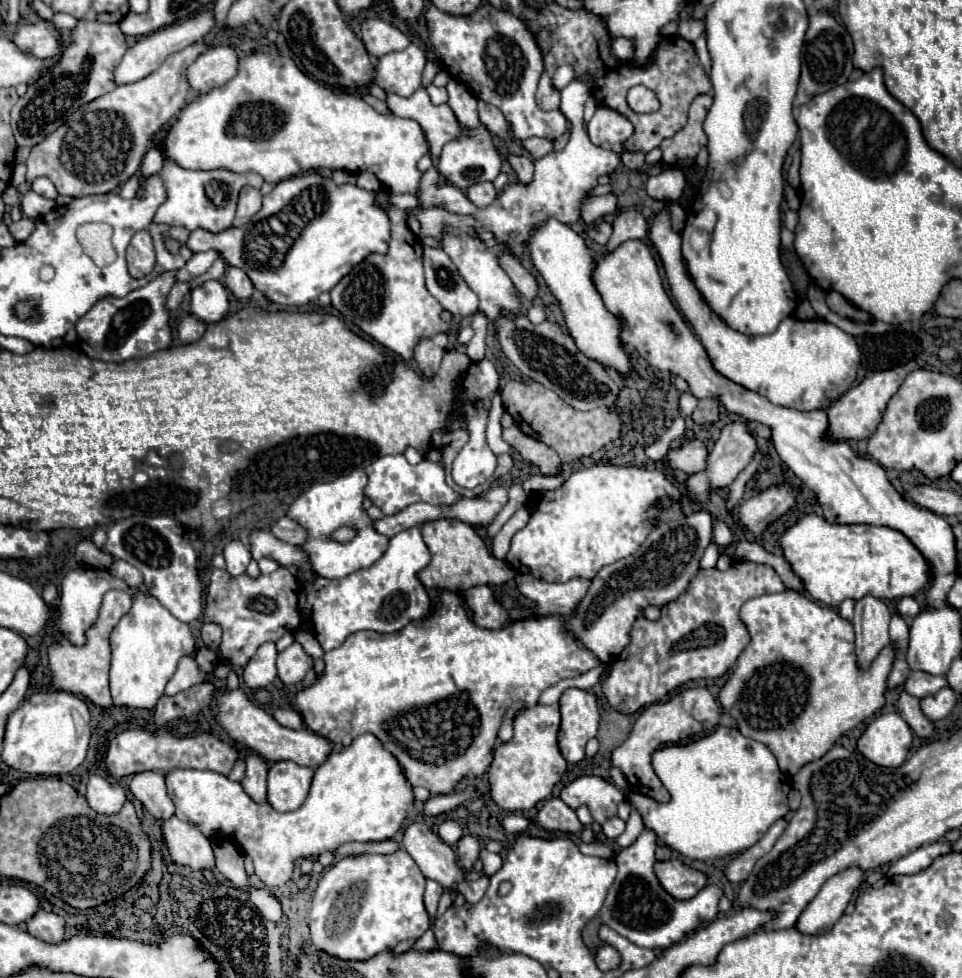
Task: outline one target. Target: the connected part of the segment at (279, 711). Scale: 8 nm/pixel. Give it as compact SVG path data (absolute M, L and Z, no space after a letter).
M274 708L272 716L274 716L282 726L292 728L292 730L302 730L302 726L304 726L300 714L298 714L296 710L292 710L292 708Z

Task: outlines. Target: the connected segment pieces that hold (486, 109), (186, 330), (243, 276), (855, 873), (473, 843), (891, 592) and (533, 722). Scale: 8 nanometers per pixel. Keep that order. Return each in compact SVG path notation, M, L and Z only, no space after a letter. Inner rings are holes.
M478 100L478 116L494 136L498 136L504 142L510 140L510 126L496 106L492 106L484 100Z
M188 312L180 322L178 322L178 340L188 344L188 342L196 342L202 334L204 334L204 322L200 322L200 318L196 318L192 312Z
M230 266L230 268L226 270L226 280L224 280L224 284L228 286L228 290L230 290L238 300L246 300L246 298L250 298L252 292L254 292L252 280L248 278L248 274L246 274L244 270L240 270L240 268L234 268L234 266Z
M848 868L824 882L816 898L804 908L804 912L798 918L796 930L802 934L828 934L832 926L840 920L844 914L854 890L862 882L862 870Z
M466 834L458 842L458 860L464 870L472 870L472 864L478 860L480 844L472 834Z
M808 514L784 532L780 544L784 558L804 582L804 590L830 608L838 608L844 598L858 602L868 594L880 600L916 596L932 584L932 570L924 554L900 530L888 526L838 526Z
M536 704L514 720L514 738L494 752L490 764L490 794L504 810L530 810L550 796L566 772L566 760L558 748L560 704Z

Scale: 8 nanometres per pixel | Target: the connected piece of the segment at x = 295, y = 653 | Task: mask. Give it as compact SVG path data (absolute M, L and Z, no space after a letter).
M298 642L278 654L278 678L284 684L300 682L312 668L312 658L302 650Z

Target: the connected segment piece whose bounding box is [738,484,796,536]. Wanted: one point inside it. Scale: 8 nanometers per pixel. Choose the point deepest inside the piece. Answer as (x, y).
(755, 514)

